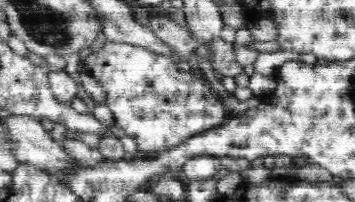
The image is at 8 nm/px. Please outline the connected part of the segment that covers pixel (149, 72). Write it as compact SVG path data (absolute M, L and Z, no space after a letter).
M133 43L105 44L97 56L85 60L85 70L89 64L91 76L102 84L106 92L106 104L114 116L114 122L125 134L137 141L141 152L157 152L173 149L183 144L188 138L204 133L213 127L225 123L229 117L226 105L218 93L207 86L199 75L186 73L175 65L169 56L157 54L147 47L135 46Z

